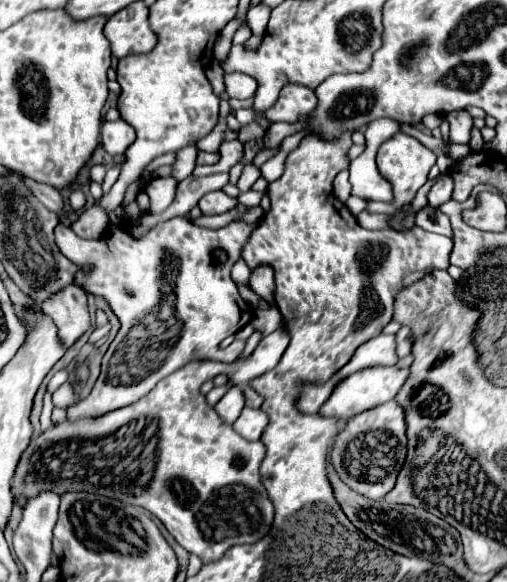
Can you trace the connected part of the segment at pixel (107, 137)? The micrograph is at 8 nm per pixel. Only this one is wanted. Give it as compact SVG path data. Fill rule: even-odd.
M124 120L102 124L102 146L108 154L124 154L126 148L134 142L134 138L134 128Z

